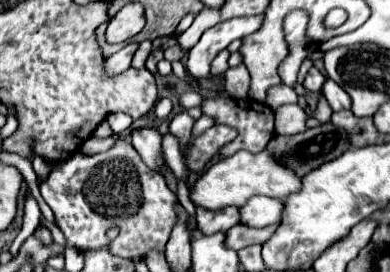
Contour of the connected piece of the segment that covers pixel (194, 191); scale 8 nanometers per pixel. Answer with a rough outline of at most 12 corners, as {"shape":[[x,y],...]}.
{"shape":[[235,152],[191,184],[193,206],[287,198],[299,178],[267,152]]}

